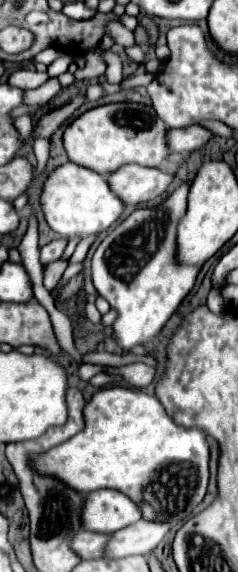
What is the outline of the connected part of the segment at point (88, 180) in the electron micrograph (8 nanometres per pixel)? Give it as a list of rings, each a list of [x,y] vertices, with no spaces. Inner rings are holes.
[[[66,162],[48,174],[40,192],[40,206],[48,226],[66,240],[70,240],[76,234],[90,236],[108,230],[124,210],[120,198],[112,196],[104,176],[88,168],[82,168],[74,162]]]

